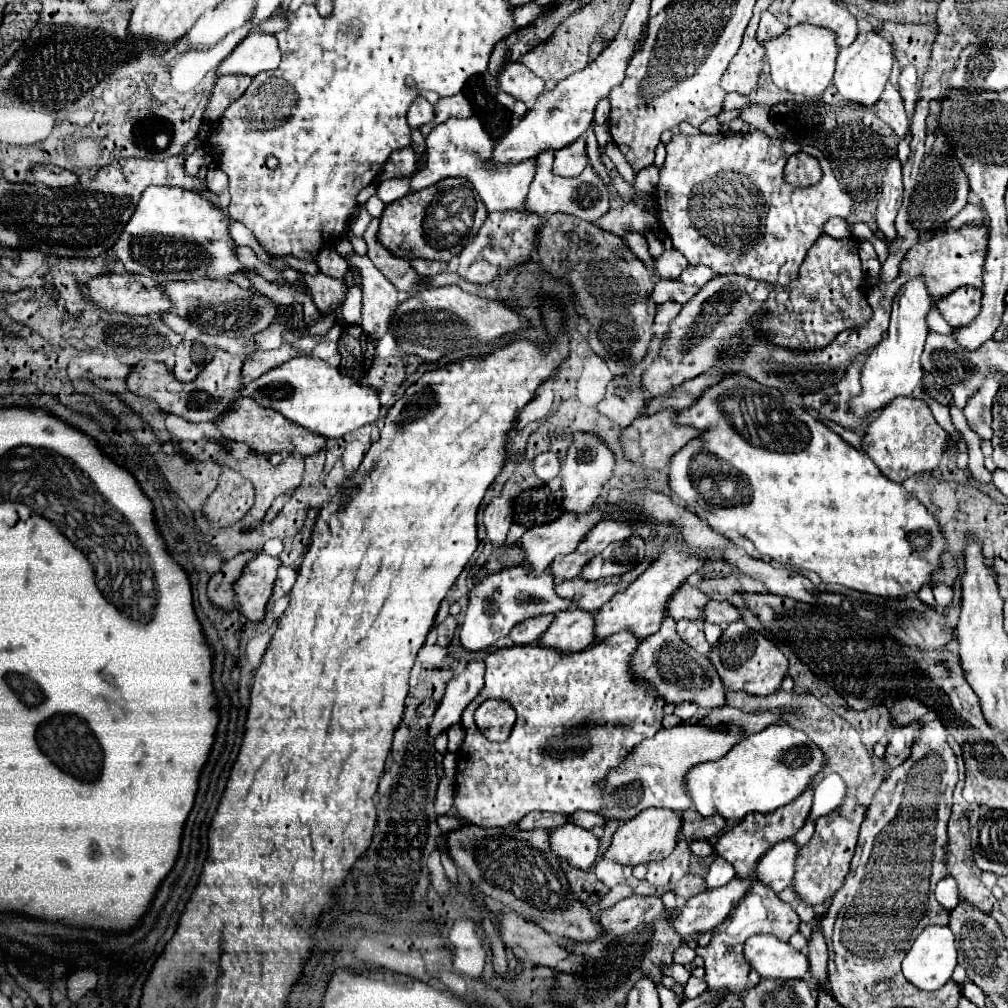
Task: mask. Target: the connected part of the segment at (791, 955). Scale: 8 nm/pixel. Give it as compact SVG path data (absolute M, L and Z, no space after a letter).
M757 934L745 940L743 946L749 966L761 978L803 978L809 970L809 960L805 954L795 950L789 942L781 942L769 934Z

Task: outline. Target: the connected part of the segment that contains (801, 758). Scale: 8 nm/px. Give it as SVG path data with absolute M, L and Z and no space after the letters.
M773 724L739 740L721 760L703 762L685 774L685 790L701 816L719 814L725 820L741 820L749 812L773 812L795 800L823 766L821 750L789 724Z

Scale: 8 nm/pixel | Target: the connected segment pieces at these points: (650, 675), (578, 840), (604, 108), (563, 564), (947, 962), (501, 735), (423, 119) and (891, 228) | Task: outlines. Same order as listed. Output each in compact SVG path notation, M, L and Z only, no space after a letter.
M669 616L663 620L661 628L653 636L647 636L639 644L637 654L631 656L629 660L629 666L637 682L647 688L653 688L665 700L665 704L677 706L683 702L693 702L699 708L709 708L709 710L725 704L725 688L715 668L711 666L707 656L693 652L693 648L689 648L689 644L685 644L677 636L675 620L671 620Z
M565 822L561 828L549 830L549 844L559 860L567 860L575 868L591 870L595 864L599 840L577 824Z
M603 98L599 104L597 104L597 108L595 108L595 122L597 124L605 124L607 122L607 118L609 118L609 100L607 98Z
M571 552L567 556L557 556L557 560L553 560L553 564L549 566L549 574L555 580L571 580L581 574L581 568L589 560L591 560L589 554L577 554L577 552Z
M929 926L925 928L913 942L911 950L903 958L903 974L905 978L921 990L937 990L941 988L953 974L957 966L957 950L955 938L949 926Z
M489 699L476 709L474 719L485 738L503 742L515 724L515 712L507 702Z
M419 96L407 112L407 122L411 128L421 128L423 124L429 124L433 118L435 118L433 106L423 96Z
M893 158L887 166L887 174L883 178L881 200L877 206L877 228L885 234L885 242L891 244L897 238L895 216L903 200L903 184L901 184L901 164Z

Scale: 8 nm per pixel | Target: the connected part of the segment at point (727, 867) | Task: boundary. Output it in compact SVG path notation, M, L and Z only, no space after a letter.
M717 856L709 866L709 874L705 882L707 882L707 888L719 888L719 886L725 886L733 876L735 876L735 870L731 868L731 864Z

